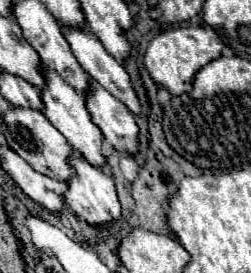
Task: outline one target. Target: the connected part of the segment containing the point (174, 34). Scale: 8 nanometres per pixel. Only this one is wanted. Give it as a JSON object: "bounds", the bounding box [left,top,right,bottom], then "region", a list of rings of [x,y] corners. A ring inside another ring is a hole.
{"bounds":[143,26,225,96],"region":[[[209,26],[171,28],[171,30],[161,32],[159,36],[155,36],[149,42],[145,58],[143,58],[145,70],[157,86],[169,90],[171,96],[181,96],[181,94],[189,92],[197,70],[201,70],[205,64],[209,64],[211,60],[221,56],[223,46],[225,44],[223,44],[223,38],[219,36],[219,32]]]}

